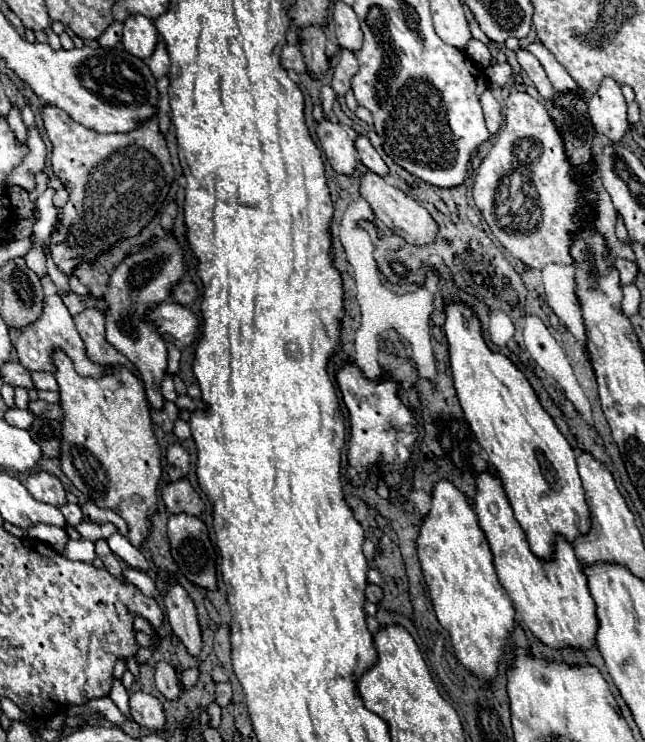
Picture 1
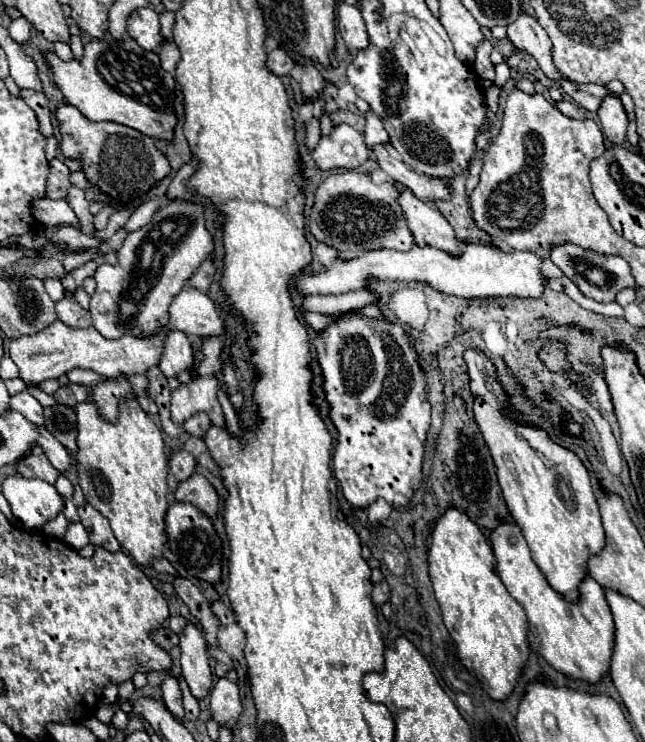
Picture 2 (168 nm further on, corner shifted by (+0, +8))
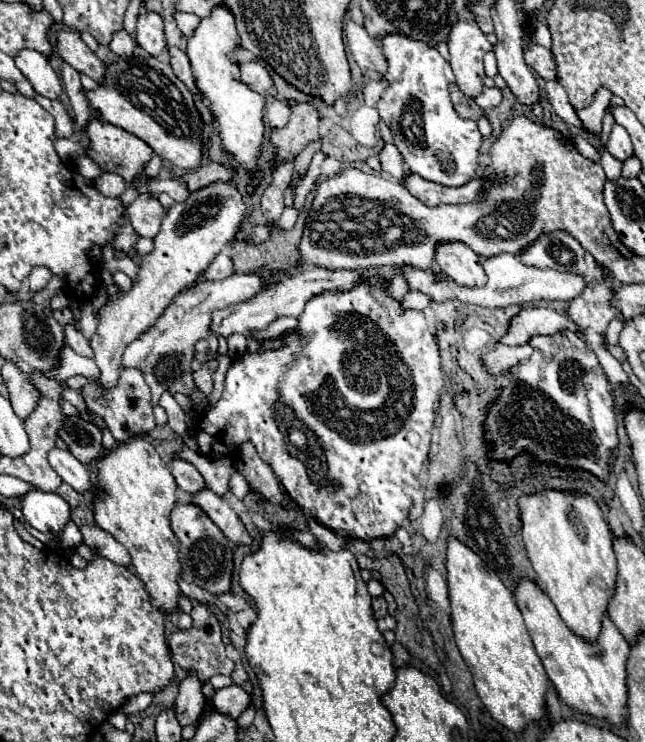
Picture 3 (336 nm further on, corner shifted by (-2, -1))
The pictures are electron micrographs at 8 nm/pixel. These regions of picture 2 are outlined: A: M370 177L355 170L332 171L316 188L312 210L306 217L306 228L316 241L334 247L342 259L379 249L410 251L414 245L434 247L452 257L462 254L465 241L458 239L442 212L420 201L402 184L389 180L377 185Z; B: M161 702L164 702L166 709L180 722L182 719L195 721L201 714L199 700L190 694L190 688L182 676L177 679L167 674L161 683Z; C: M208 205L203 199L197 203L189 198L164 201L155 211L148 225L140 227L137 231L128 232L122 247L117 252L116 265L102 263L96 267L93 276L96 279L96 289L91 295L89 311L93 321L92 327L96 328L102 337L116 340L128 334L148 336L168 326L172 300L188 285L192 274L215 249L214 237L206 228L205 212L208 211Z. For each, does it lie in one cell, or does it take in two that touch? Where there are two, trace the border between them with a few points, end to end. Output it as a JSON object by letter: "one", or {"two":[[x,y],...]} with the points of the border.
{"A":{"two":[[397,184],[399,194],[396,202],[403,211],[406,224],[415,244]]},"B":{"two":[[178,679],[182,699],[185,718]]},"C":"one"}

